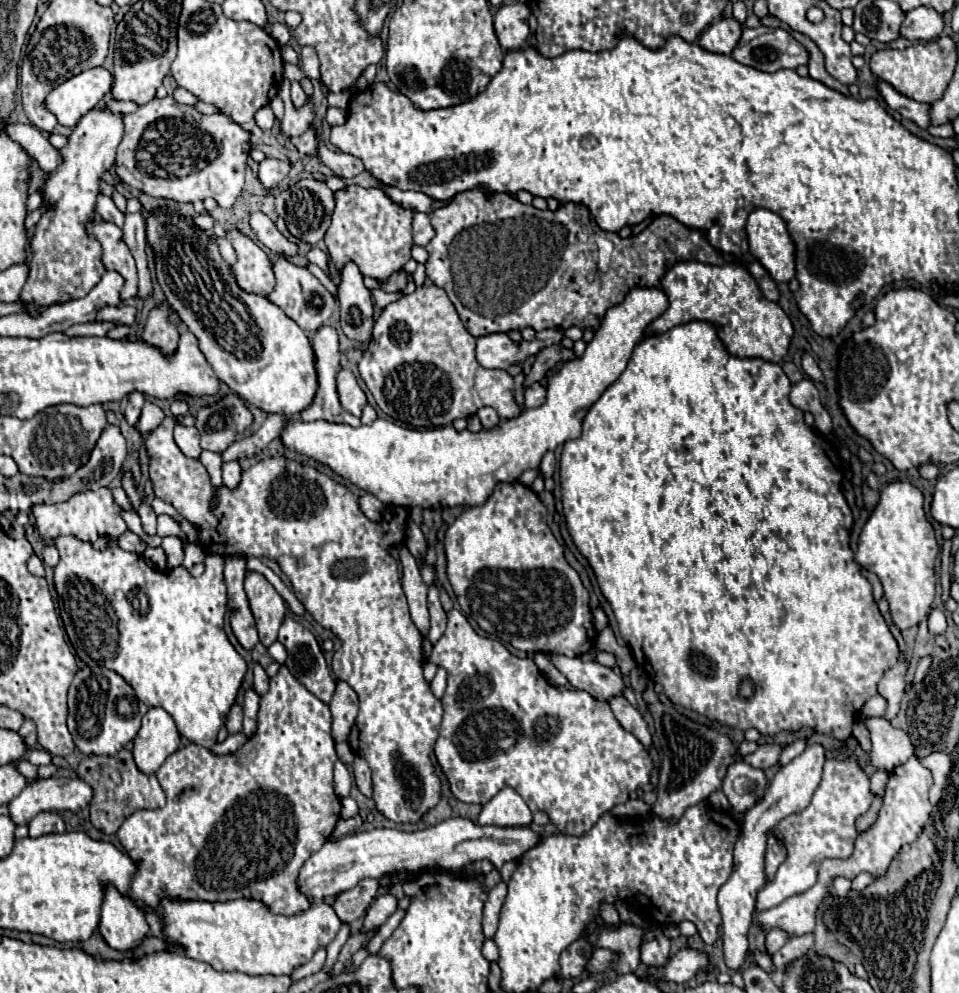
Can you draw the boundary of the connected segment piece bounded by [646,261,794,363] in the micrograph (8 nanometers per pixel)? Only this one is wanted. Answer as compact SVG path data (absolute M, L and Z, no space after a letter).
M678 261L662 277L660 289L668 297L668 309L646 327L646 335L660 335L680 323L708 321L714 325L720 341L728 353L740 359L760 357L766 361L780 361L792 339L792 323L778 303L768 301L754 277L736 263L730 265L706 265L700 261Z

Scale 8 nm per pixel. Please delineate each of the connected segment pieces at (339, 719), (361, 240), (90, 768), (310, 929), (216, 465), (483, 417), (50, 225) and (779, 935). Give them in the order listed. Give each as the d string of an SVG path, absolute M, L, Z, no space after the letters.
M338 681L336 685L336 693L330 701L330 713L332 713L332 737L336 743L346 741L350 727L354 725L354 719L358 715L358 695L354 693L354 689L344 683Z
M350 185L344 191L336 191L336 209L332 213L332 225L326 231L326 247L330 259L340 269L344 261L356 261L364 277L386 281L392 273L400 271L410 259L412 249L412 217L414 211L394 203L382 189L364 189Z
M120 749L116 753L118 757L108 757L108 755L92 755L84 757L76 769L78 777L86 781L94 795L90 801L90 821L96 829L100 829L106 835L112 835L118 831L122 821L130 817L134 811L140 809L160 809L166 805L166 795L156 781L154 775L142 775L132 759L132 751Z
M164 899L160 905L160 915L162 915L164 937L170 943L178 943L186 957L204 961L212 965L216 971L240 971L254 977L256 975L290 975L296 967L306 965L320 947L326 947L342 927L342 921L334 913L334 909L324 901L322 903L312 901L306 911L286 917L286 915L272 913L270 909L264 909L260 901L252 901L252 899L236 899L236 901L226 901L226 903Z
M202 451L200 453L200 463L208 469L214 487L220 487L220 483L222 483L222 469L220 469L222 455L220 453L212 453L212 451Z
M482 407L476 415L480 417L480 423L482 423L484 429L492 429L492 427L496 427L498 421L500 421L498 413L496 413L492 407Z
M100 107L88 111L76 123L68 137L68 145L60 149L62 163L44 179L40 195L46 209L30 239L30 273L18 299L32 317L38 317L54 303L66 303L88 295L106 273L102 265L102 245L86 233L86 225L94 221L102 175L114 165L122 133L124 125L118 113L104 113Z
M772 929L772 931L766 935L766 941L764 941L766 951L768 951L768 953L776 953L788 939L790 939L790 937L788 937L784 931L780 931L780 929Z

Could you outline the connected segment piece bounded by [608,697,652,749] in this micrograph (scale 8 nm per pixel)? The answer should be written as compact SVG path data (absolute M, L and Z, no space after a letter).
M610 697L608 699L608 705L610 705L614 717L618 719L618 723L626 731L630 731L644 745L644 749L650 749L652 747L652 735L648 731L646 721L640 715L640 711L634 709L624 697Z

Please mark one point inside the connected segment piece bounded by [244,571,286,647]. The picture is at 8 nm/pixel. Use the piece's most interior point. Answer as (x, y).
(268, 607)

